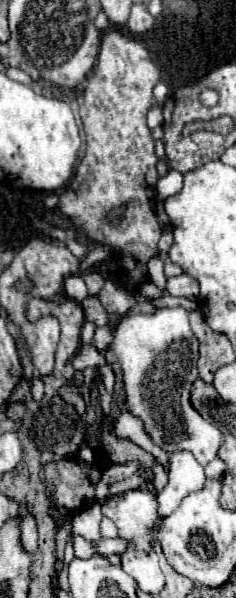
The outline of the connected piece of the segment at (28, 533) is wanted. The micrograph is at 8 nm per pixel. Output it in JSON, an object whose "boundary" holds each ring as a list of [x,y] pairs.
{"boundary":[[[26,515],[22,519],[20,527],[20,545],[24,547],[26,553],[36,553],[38,549],[38,533],[36,533],[36,521],[32,515]]]}

